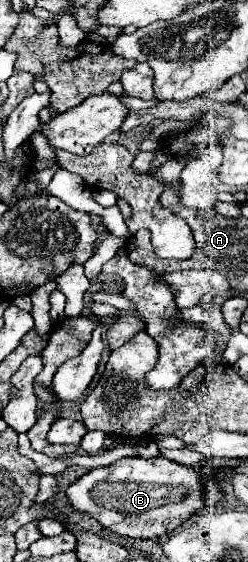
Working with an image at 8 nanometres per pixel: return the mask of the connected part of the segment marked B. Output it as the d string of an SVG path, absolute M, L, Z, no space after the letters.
M122 458L116 466L94 468L68 486L68 500L78 512L94 516L104 528L130 538L158 538L174 532L194 512L206 504L206 484L202 474L190 466L156 458Z

